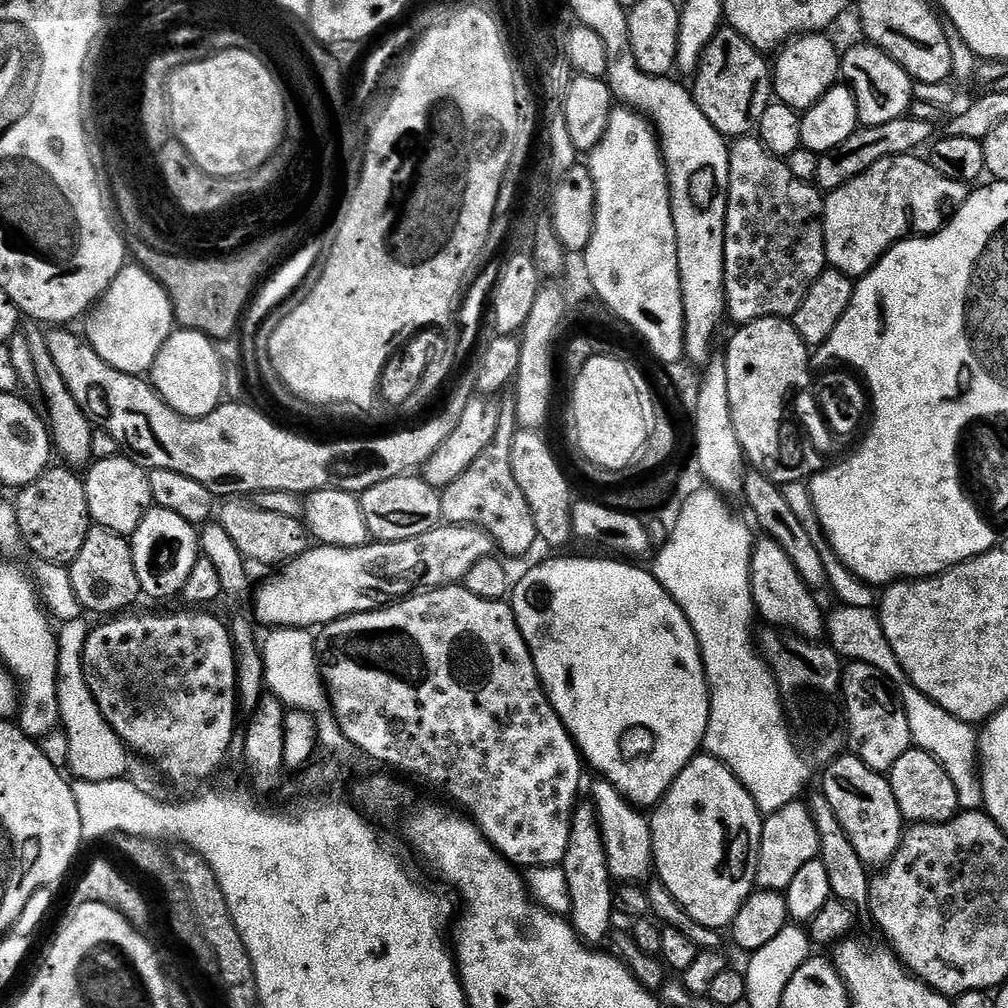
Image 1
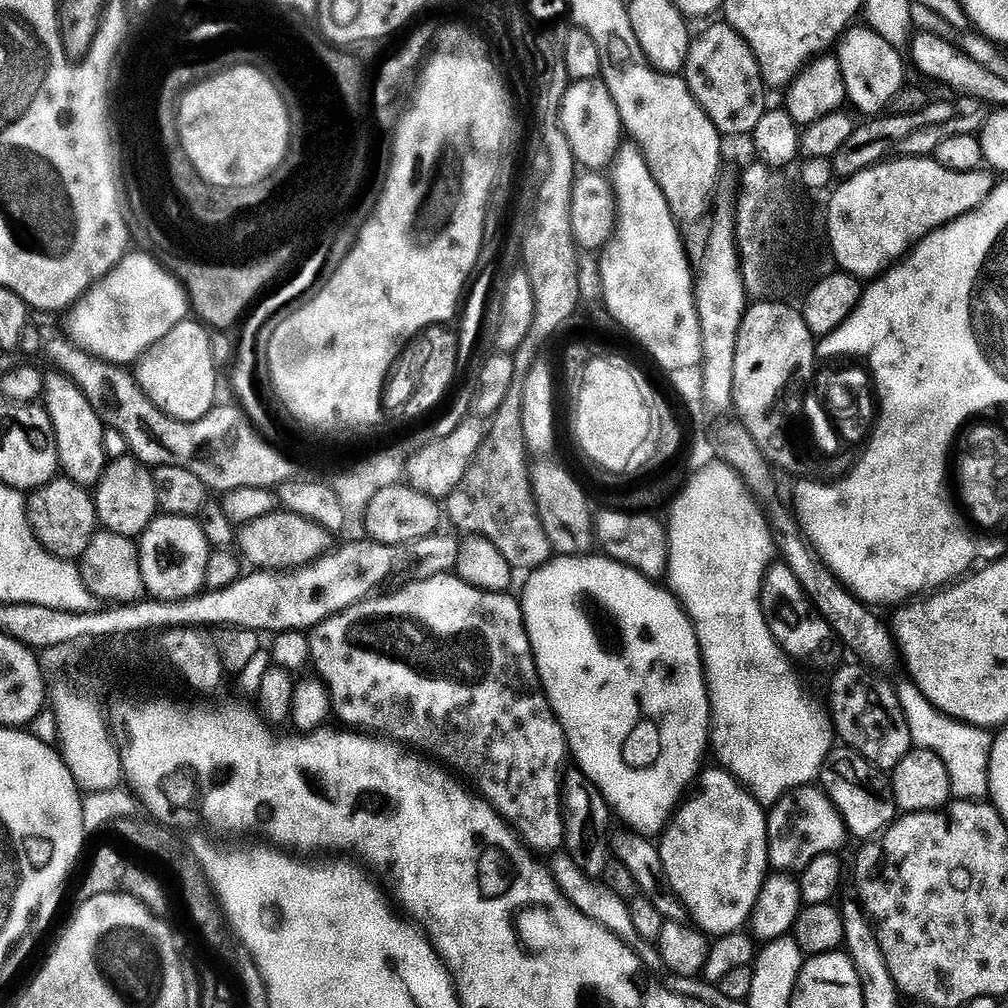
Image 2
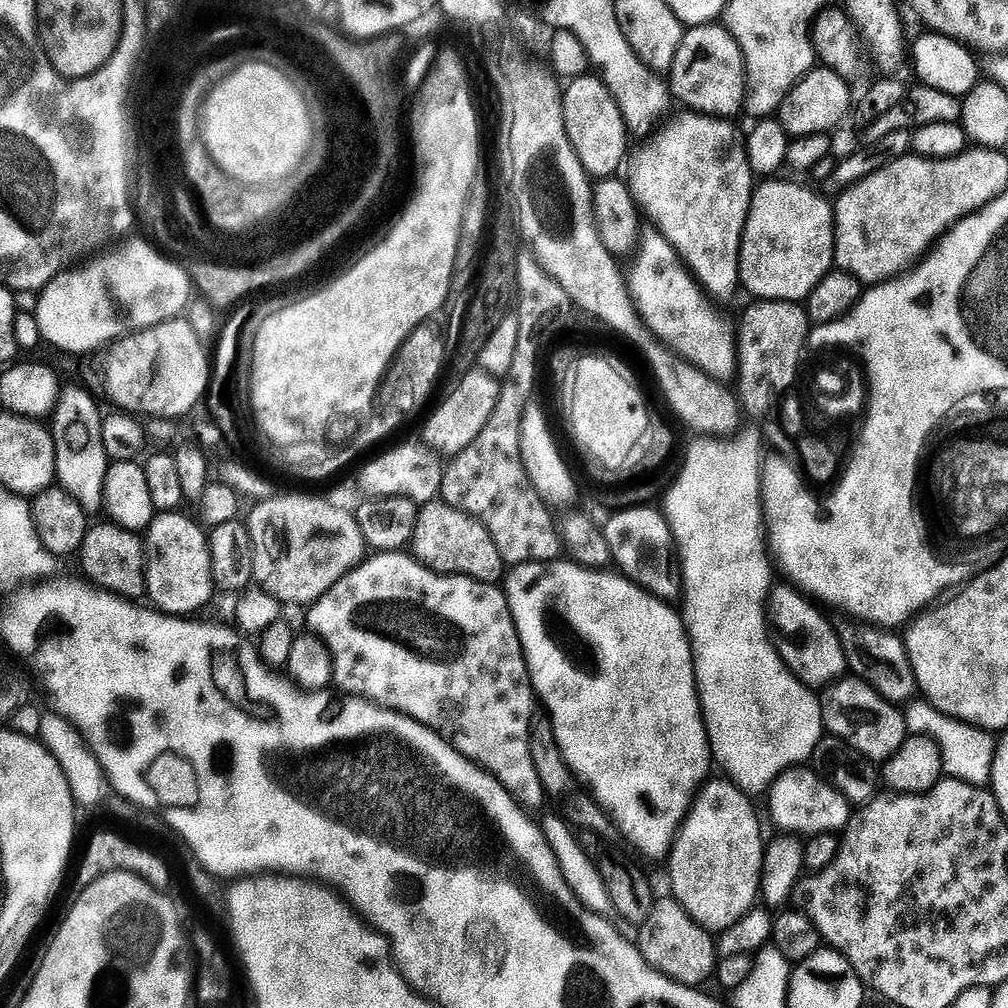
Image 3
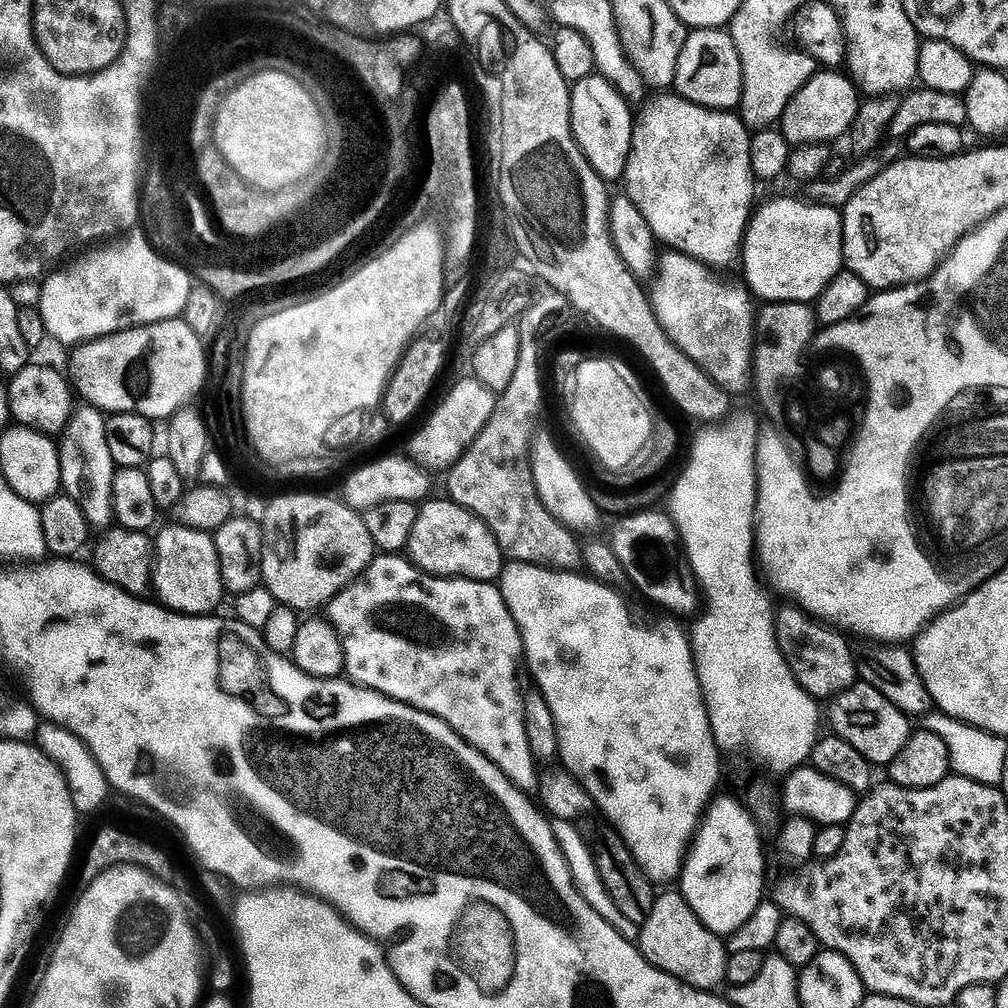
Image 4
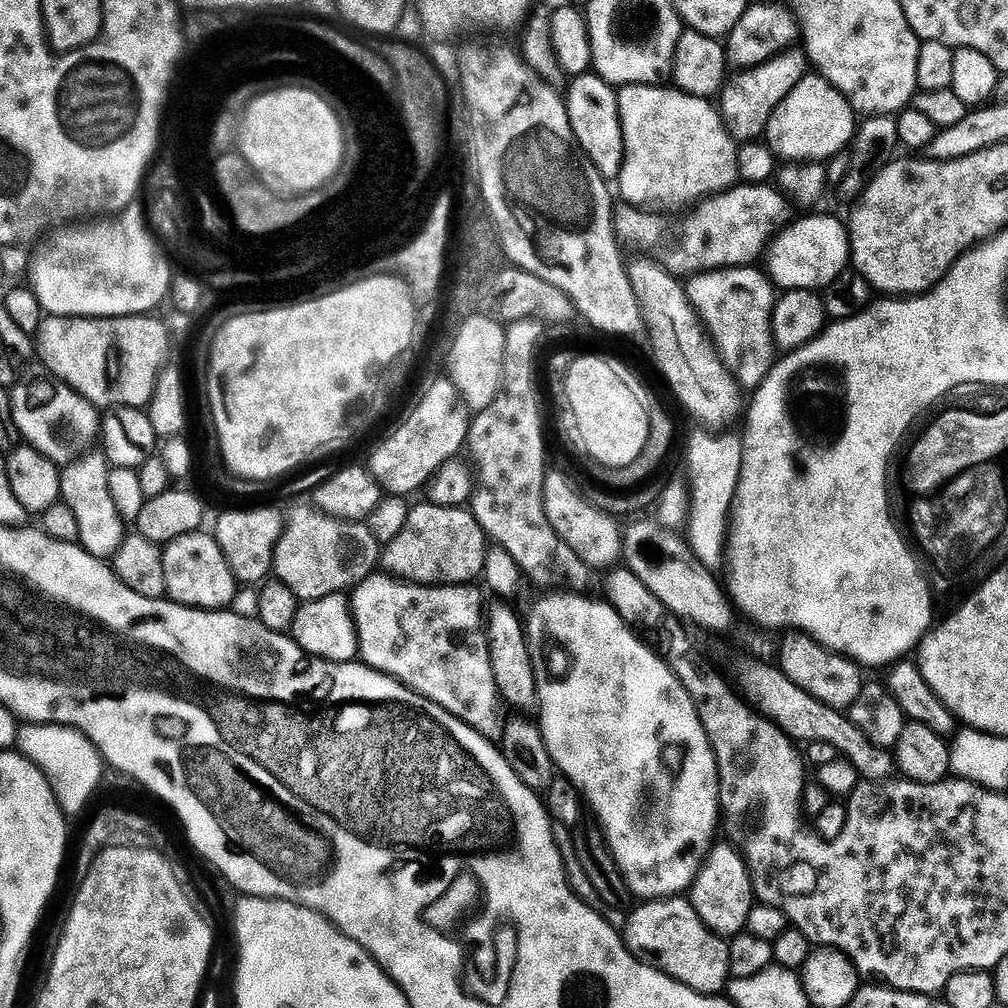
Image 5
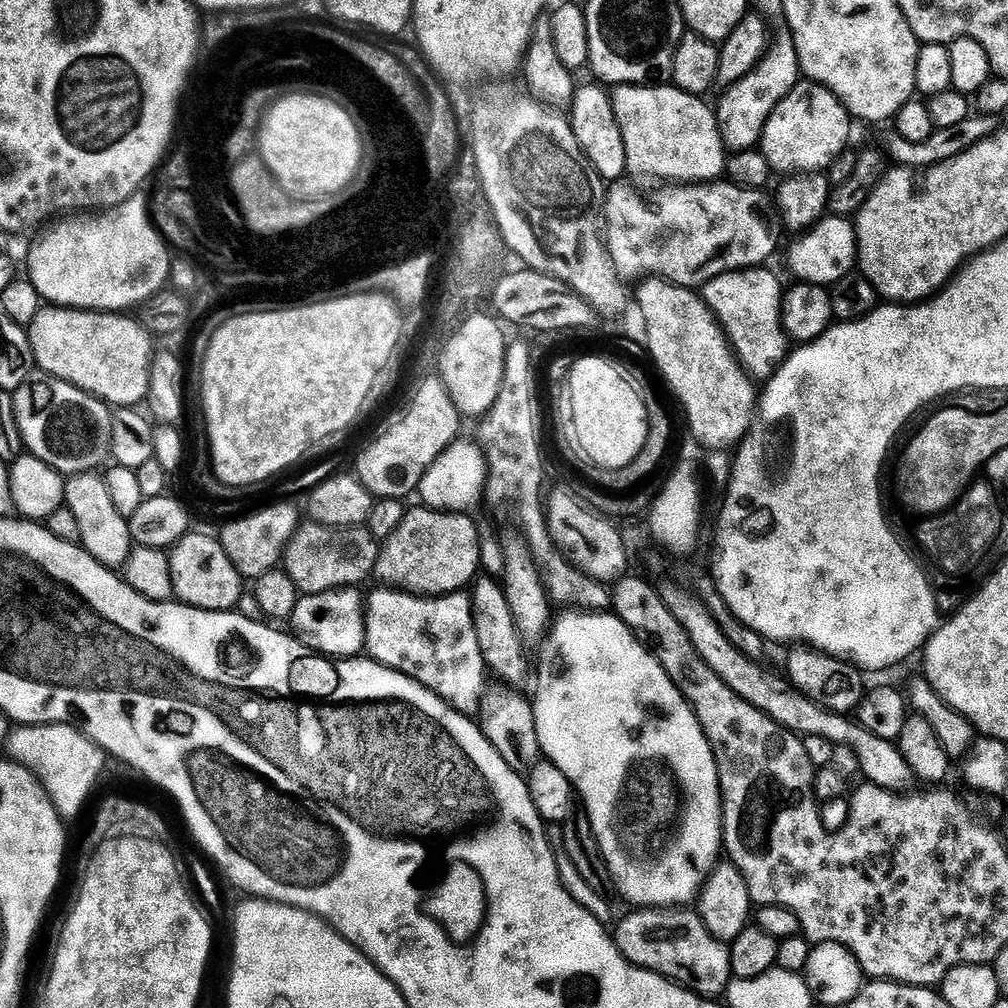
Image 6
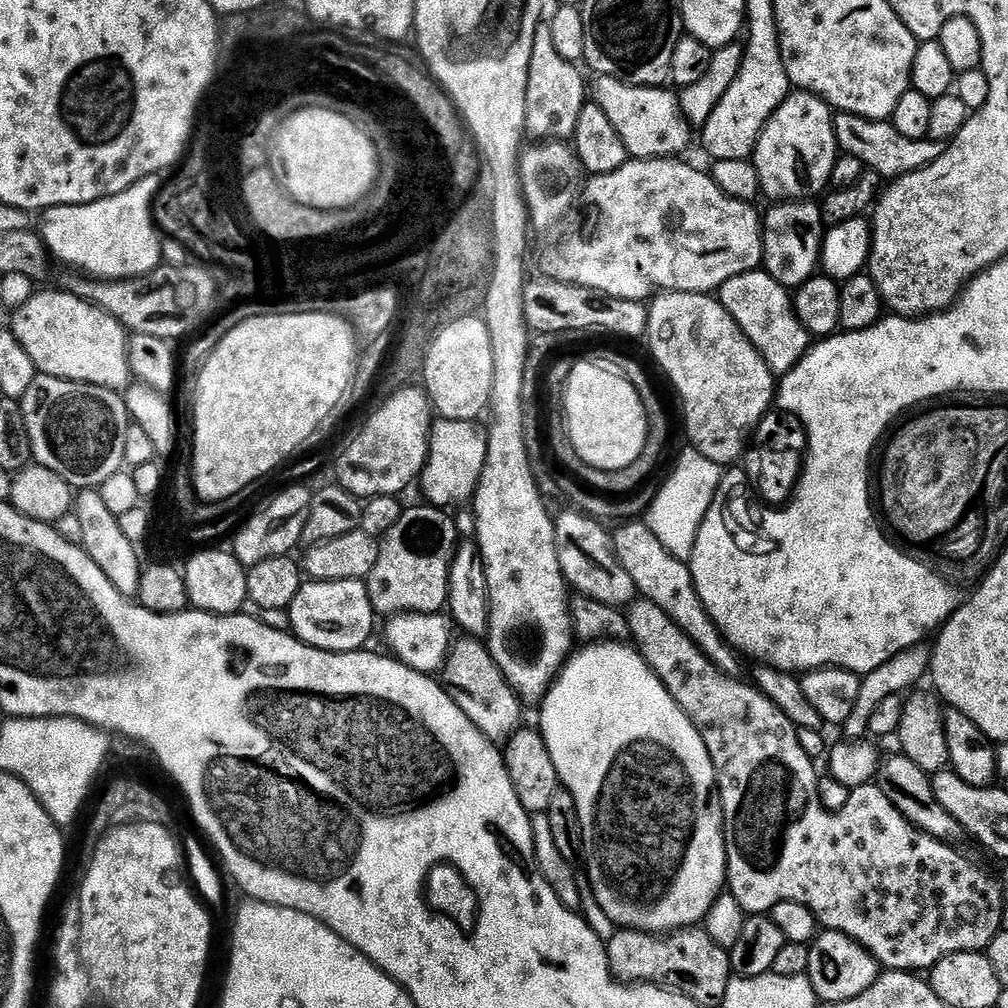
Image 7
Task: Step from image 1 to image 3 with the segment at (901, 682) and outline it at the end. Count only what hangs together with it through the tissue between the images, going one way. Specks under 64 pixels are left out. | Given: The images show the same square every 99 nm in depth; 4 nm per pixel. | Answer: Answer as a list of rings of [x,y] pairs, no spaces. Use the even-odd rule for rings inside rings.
[[[925,700],[913,701],[905,711],[905,720],[911,735],[930,736],[940,745],[944,770],[951,779],[977,787],[983,787],[991,781],[996,742],[990,732],[944,716]]]

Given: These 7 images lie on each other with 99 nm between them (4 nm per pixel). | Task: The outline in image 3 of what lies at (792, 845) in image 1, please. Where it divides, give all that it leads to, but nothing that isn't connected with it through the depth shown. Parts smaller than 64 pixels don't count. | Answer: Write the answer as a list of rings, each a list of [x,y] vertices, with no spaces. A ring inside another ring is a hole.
[[[810,768],[788,769],[772,785],[766,796],[767,800],[773,822],[784,831],[781,833],[792,838],[843,833],[849,827],[848,819],[853,812],[846,797],[819,773],[816,775],[810,771]]]

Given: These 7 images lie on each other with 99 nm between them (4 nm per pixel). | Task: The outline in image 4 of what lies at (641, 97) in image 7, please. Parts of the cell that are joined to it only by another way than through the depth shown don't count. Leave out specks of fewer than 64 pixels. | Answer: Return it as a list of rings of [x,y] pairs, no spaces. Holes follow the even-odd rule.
[[[675,94],[657,96],[660,97],[653,104],[638,112],[631,125],[632,149],[624,171],[623,187],[628,187],[625,188],[627,196],[638,206],[661,245],[669,244],[669,249],[707,264],[713,270],[721,270],[735,260],[737,263],[754,212],[752,199],[758,184],[750,166],[750,129],[731,111],[703,108]]]

